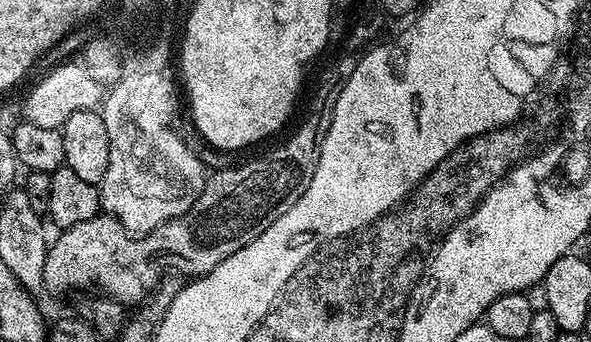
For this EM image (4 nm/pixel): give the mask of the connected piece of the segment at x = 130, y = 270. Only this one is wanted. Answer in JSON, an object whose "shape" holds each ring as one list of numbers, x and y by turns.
{"shape":[[101,212,57,234,60,235,53,237,48,247,44,269,44,286,56,294,97,286,97,291,114,295,120,303,130,304,136,298,136,290,143,291,146,280,153,274,154,260,148,251,146,237,128,233,126,227,109,214]]}

